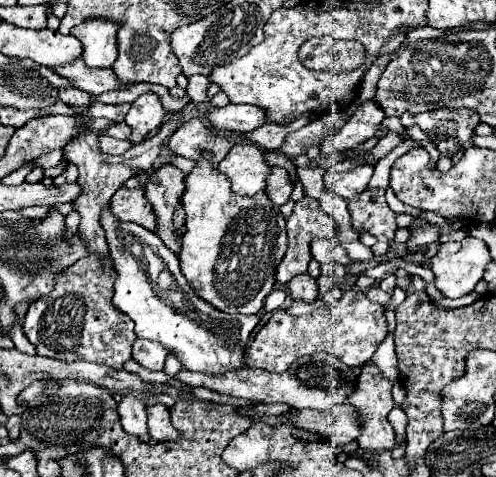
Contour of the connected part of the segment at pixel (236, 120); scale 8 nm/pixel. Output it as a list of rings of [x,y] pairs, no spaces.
[[[225,105],[207,115],[207,121],[217,133],[249,133],[267,123],[267,113],[255,105]]]

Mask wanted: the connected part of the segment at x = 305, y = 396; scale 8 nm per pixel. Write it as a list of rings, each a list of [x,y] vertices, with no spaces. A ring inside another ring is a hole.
[[[315,353],[309,357],[299,357],[283,373],[269,373],[265,369],[239,369],[239,371],[231,371],[227,375],[205,375],[205,373],[193,373],[193,371],[181,369],[175,377],[191,387],[207,387],[211,391],[231,395],[231,397],[253,399],[259,403],[287,403],[293,409],[329,411],[331,405],[345,403],[347,395],[351,395],[351,391],[355,391],[355,383],[359,379],[359,369],[347,367],[345,363],[341,363],[339,359],[335,359],[329,353]]]

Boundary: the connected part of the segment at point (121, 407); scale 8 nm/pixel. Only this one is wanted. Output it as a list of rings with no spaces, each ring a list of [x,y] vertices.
[[[127,395],[121,399],[121,403],[117,405],[119,417],[121,417],[121,425],[127,433],[133,433],[137,437],[147,435],[147,405],[141,397],[135,395]]]

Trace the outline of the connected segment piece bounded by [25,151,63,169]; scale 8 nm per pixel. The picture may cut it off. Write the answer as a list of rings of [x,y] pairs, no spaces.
[[[51,151],[47,155],[42,155],[39,159],[33,159],[31,163],[25,163],[25,165],[39,165],[43,169],[49,169],[52,167],[57,167],[61,163],[61,151]]]

